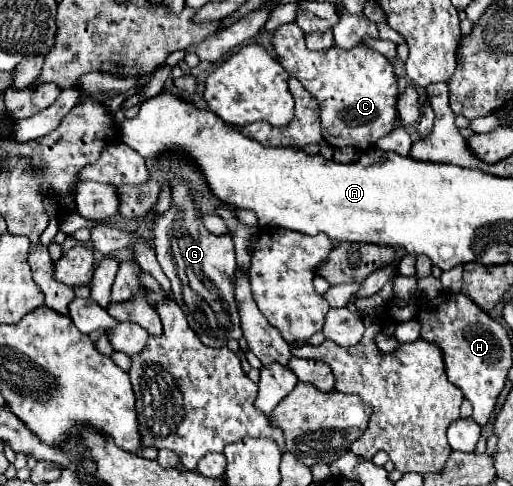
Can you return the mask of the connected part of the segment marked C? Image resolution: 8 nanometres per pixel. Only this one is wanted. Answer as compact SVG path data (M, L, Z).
M291 21L281 25L271 39L281 67L295 75L303 87L317 99L323 139L331 147L355 147L367 151L375 147L377 139L395 129L398 110L397 77L391 63L375 49L359 43L351 49L329 47L323 51L311 51L305 45L303 29Z

